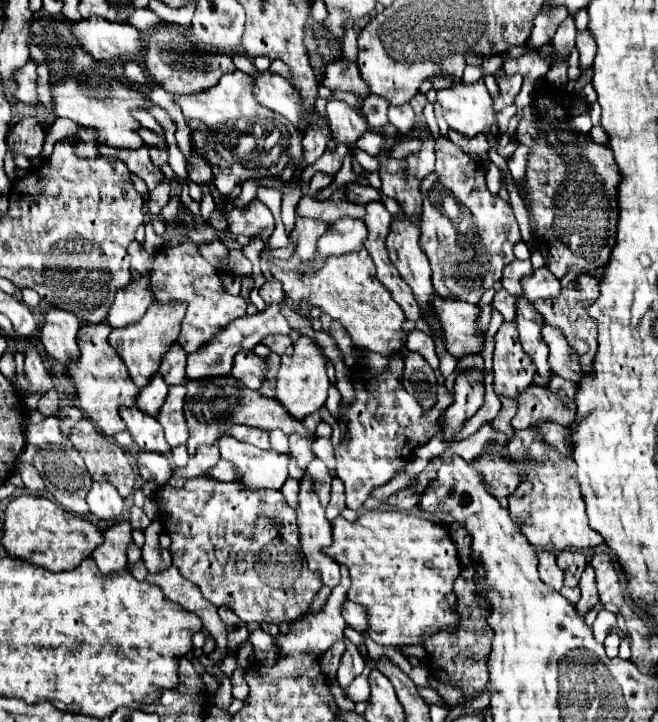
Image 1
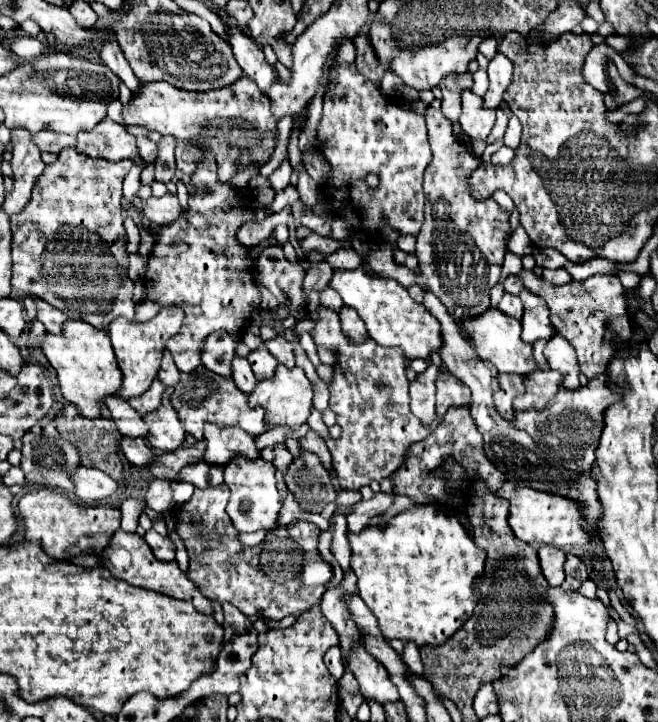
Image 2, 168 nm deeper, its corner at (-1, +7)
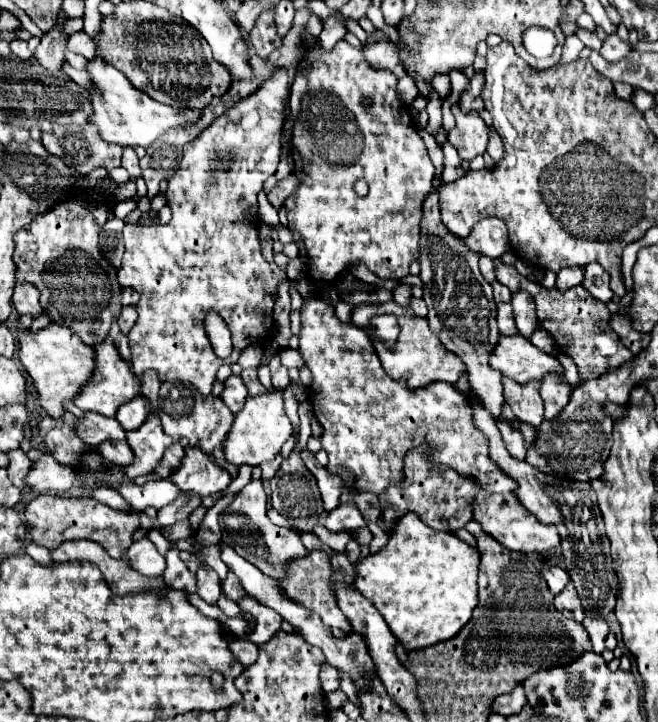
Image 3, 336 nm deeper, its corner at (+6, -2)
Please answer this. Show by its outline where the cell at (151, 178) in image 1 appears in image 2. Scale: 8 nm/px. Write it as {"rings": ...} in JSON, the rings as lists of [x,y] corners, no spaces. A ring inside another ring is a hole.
{"rings":[[[104,118],[90,132],[80,132],[76,150],[88,154],[90,158],[108,158],[112,162],[130,158],[138,166],[144,164],[138,154],[136,138],[130,136],[122,124],[116,124],[110,118]]]}

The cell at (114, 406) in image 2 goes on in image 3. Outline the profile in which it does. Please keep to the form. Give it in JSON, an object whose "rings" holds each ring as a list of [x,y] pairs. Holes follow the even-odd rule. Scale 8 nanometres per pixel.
{"rings":[[[89,411],[77,419],[75,433],[83,443],[91,447],[97,447],[101,441],[125,439],[125,431],[117,427],[117,419],[109,419],[97,413],[89,413]]]}

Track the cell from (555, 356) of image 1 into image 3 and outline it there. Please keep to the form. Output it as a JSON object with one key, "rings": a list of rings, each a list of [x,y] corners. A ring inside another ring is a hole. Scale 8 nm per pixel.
{"rings":[[[547,375],[541,383],[541,397],[545,401],[545,419],[549,421],[549,419],[555,419],[569,403],[571,387],[561,383],[557,375]]]}

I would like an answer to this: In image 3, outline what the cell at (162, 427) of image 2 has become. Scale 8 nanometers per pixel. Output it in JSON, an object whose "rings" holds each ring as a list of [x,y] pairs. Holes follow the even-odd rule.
{"rings":[[[149,415],[149,419],[137,429],[137,431],[129,431],[127,433],[127,443],[129,447],[133,447],[133,463],[129,467],[125,467],[125,475],[129,479],[135,479],[139,475],[147,475],[151,473],[157,463],[161,461],[165,449],[175,441],[175,437],[169,437],[157,415]]]}

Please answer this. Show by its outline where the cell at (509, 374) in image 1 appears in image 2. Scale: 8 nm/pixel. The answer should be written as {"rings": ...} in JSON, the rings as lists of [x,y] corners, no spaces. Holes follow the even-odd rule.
{"rings":[[[498,374],[498,392],[494,394],[494,402],[498,412],[510,422],[512,420],[512,400],[518,394],[524,394],[524,376],[520,374]]]}

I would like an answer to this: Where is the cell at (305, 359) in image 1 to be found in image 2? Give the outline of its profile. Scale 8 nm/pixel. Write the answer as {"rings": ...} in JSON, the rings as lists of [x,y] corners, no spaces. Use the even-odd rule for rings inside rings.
{"rings":[[[278,364],[272,378],[262,380],[262,382],[256,384],[256,390],[250,394],[250,406],[264,406],[268,424],[272,424],[272,426],[286,424],[286,426],[298,428],[310,416],[310,410],[314,406],[312,398],[314,398],[314,384],[306,378],[304,370],[298,368],[298,366],[286,368],[286,366]]]}

